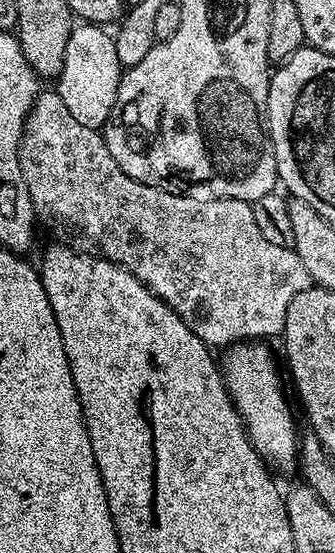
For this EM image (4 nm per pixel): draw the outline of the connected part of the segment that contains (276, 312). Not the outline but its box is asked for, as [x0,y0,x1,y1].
[20,90,313,346]

